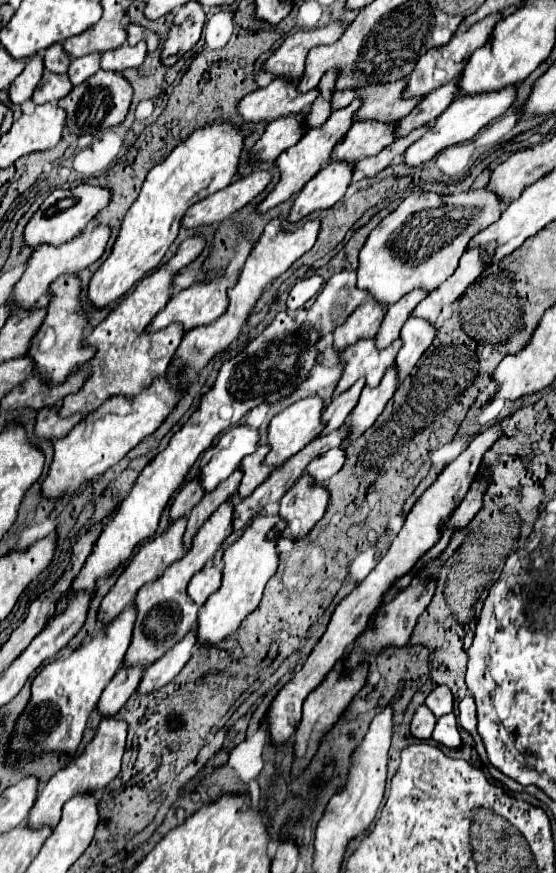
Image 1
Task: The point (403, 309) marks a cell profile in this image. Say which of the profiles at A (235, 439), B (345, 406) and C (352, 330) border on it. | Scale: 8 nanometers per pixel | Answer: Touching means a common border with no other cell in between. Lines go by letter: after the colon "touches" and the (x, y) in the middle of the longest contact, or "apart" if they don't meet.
A: apart
B: apart
C: touches (379, 324)

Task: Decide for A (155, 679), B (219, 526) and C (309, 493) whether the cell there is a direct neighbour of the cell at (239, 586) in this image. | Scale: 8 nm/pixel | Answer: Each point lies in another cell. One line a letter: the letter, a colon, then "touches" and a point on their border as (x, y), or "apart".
A: touches (195, 637)
B: touches (196, 617)
C: touches (276, 528)

